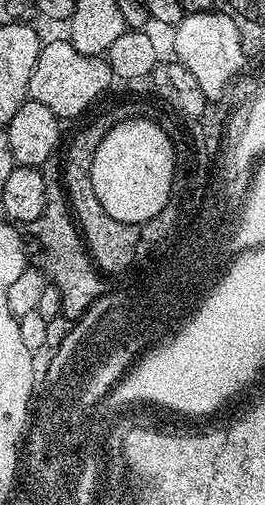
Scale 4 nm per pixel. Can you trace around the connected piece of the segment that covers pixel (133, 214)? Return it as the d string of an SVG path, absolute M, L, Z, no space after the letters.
M119 122L98 144L91 163L91 187L103 203L103 211L119 223L142 226L161 212L171 190L171 146L155 125L127 125Z

